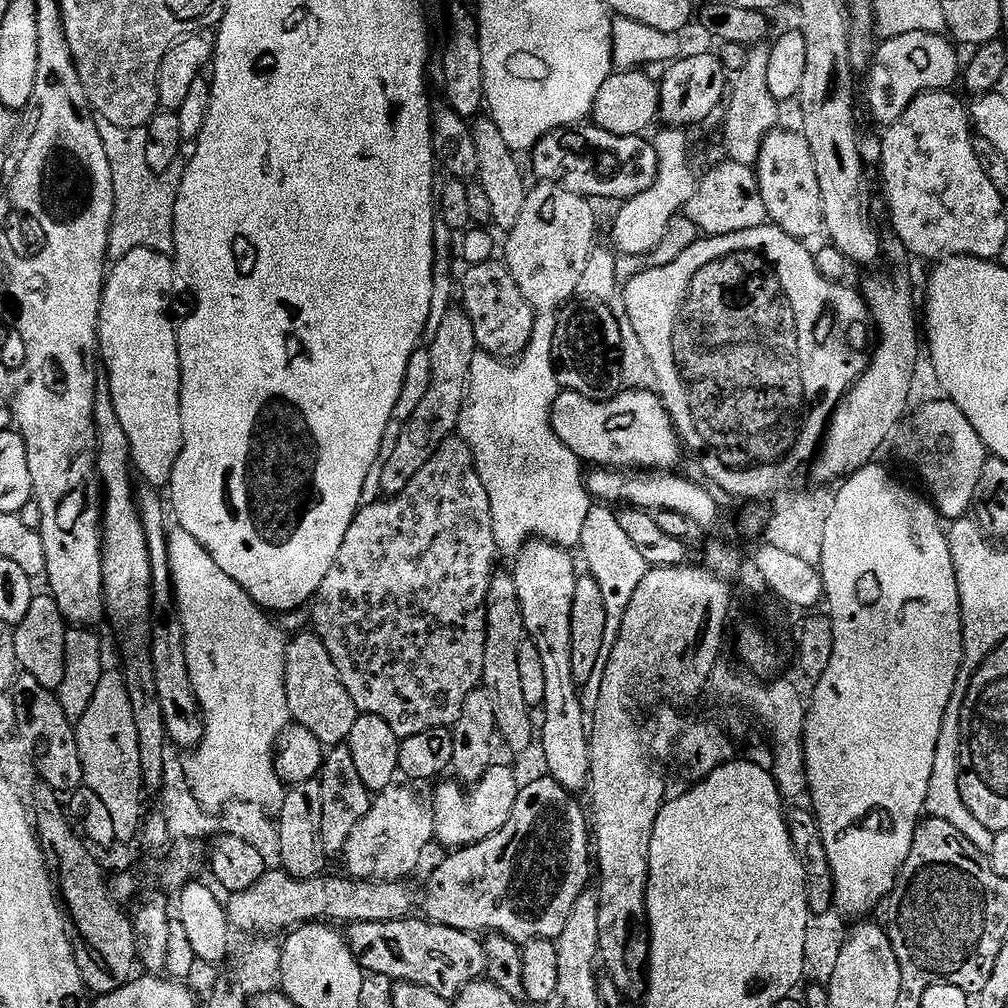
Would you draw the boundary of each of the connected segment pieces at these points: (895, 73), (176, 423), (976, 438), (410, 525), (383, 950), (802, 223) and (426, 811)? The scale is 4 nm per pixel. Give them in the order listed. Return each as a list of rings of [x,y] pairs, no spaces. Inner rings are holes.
[[[927,27],[912,28],[909,32],[900,32],[897,36],[892,36],[889,40],[884,40],[875,45],[870,57],[870,67],[867,69],[868,81],[862,84],[862,96],[868,99],[868,108],[877,116],[878,119],[888,122],[893,116],[899,115],[901,109],[912,101],[913,96],[917,95],[921,88],[927,86],[950,86],[955,78],[961,75],[962,60],[956,53],[957,45],[953,43],[947,35],[939,36],[939,31],[929,30]]]
[[[133,246],[127,251],[123,253],[124,257],[121,258],[120,261],[117,262],[116,265],[113,266],[111,265],[110,271],[107,273],[106,276],[106,283],[104,286],[104,294],[100,298],[100,323],[98,325],[98,352],[99,355],[102,357],[102,364],[104,367],[104,364],[106,367],[106,375],[110,378],[110,390],[112,397],[114,398],[114,408],[118,410],[118,418],[122,421],[122,430],[126,430],[126,438],[128,439],[128,445],[132,447],[132,459],[134,463],[134,468],[137,473],[140,472],[144,478],[143,483],[145,485],[151,486],[157,490],[163,489],[163,484],[164,487],[171,481],[172,479],[172,467],[176,464],[176,453],[180,451],[180,443],[184,440],[184,427],[182,426],[182,406],[180,405],[180,348],[178,345],[176,345],[176,329],[177,325],[174,323],[172,324],[172,320],[170,317],[168,317],[168,287],[171,286],[172,284],[172,264],[173,261],[169,259],[170,261],[167,260],[166,257],[163,256],[162,253],[160,252],[155,252],[154,249],[148,248],[152,246]]]
[[[947,398],[928,400],[921,408],[913,407],[905,415],[894,436],[896,452],[924,479],[937,512],[949,521],[959,520],[974,501],[974,486],[986,459],[986,449],[978,430]]]
[[[453,434],[447,440],[440,441],[435,445],[434,451],[421,463],[420,468],[416,473],[410,477],[408,484],[395,494],[389,495],[388,500],[376,500],[373,504],[365,503],[360,511],[356,513],[356,517],[352,519],[350,530],[346,530],[346,538],[342,538],[342,546],[338,550],[338,554],[334,558],[334,562],[330,566],[330,570],[326,574],[326,578],[322,578],[319,588],[314,593],[314,601],[316,600],[316,625],[314,631],[320,640],[326,646],[326,650],[330,654],[330,658],[334,662],[334,666],[338,670],[338,674],[342,678],[342,682],[346,686],[346,690],[352,696],[352,700],[356,704],[357,709],[364,712],[373,712],[376,716],[383,717],[389,722],[397,722],[396,720],[408,720],[411,716],[424,716],[427,712],[432,712],[435,708],[440,708],[443,704],[452,704],[452,706],[459,706],[465,698],[478,686],[481,678],[484,675],[484,659],[486,658],[486,630],[488,629],[488,619],[486,618],[486,598],[488,597],[488,590],[490,582],[492,581],[492,573],[496,565],[496,556],[498,557],[498,549],[496,547],[496,539],[494,538],[494,522],[490,514],[490,498],[486,494],[486,486],[482,486],[482,478],[476,469],[476,463],[472,457],[470,446],[464,437],[459,434]]]
[[[412,919],[355,921],[346,936],[361,968],[415,982],[445,998],[455,997],[465,985],[487,973],[488,959],[475,931],[455,928],[448,922],[431,924],[428,920]]]
[[[782,126],[772,128],[762,142],[760,157],[757,158],[754,167],[767,219],[801,242],[811,241],[811,236],[821,235],[824,226],[822,186],[818,186],[818,169],[814,166],[814,154],[810,154],[810,142],[804,137],[803,131],[796,129],[795,132],[792,128],[782,128]]]
[[[389,786],[385,788],[369,803],[368,811],[352,828],[350,838],[344,847],[342,859],[348,863],[348,868],[353,873],[348,872],[361,881],[368,882],[375,878],[377,881],[384,882],[389,878],[404,878],[407,872],[415,870],[416,863],[423,858],[424,851],[427,850],[428,843],[432,840],[432,828],[434,832],[433,809],[429,805],[427,808],[410,789],[396,787]]]

